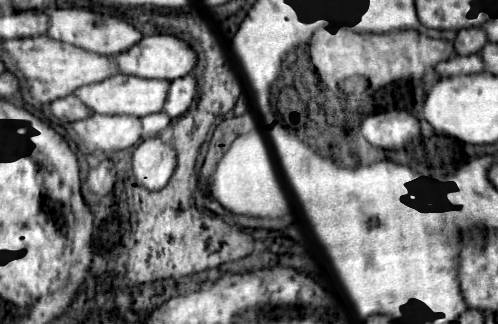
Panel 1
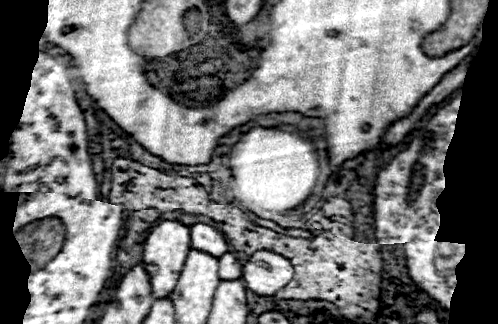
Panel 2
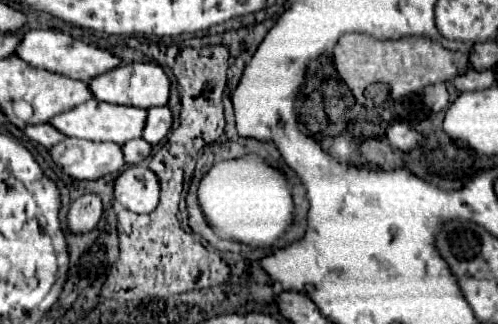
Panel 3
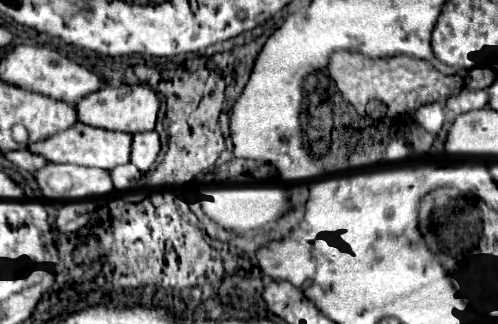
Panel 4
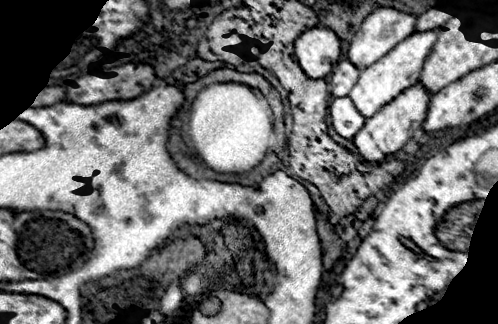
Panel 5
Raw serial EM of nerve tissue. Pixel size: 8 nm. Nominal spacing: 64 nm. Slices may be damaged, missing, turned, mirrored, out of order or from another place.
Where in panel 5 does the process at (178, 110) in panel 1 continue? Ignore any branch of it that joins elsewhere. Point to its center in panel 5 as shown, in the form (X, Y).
(347, 120)

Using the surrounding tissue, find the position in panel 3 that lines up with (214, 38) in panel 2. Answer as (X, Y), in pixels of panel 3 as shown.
(366, 118)

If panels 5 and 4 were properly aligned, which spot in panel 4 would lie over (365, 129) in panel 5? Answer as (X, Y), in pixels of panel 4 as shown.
(133, 129)

